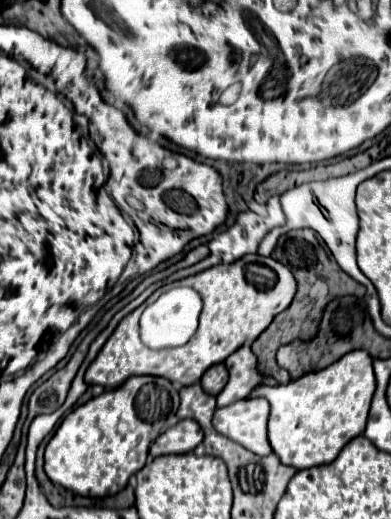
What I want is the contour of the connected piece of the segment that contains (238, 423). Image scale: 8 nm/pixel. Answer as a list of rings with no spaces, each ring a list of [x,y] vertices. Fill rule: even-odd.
[[[265,398],[237,400],[215,410],[213,428],[257,456],[269,456],[273,452],[267,440],[269,412],[271,406]]]

